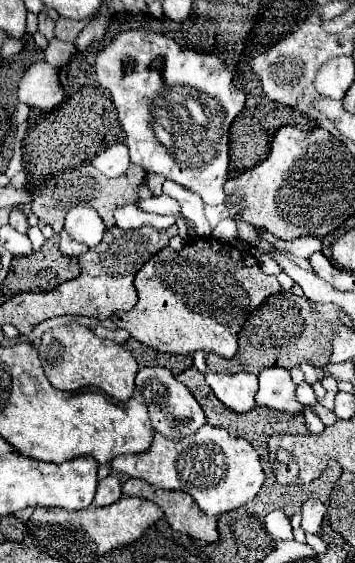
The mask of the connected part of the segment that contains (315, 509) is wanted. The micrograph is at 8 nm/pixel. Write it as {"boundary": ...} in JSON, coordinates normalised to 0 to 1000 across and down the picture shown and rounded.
{"boundary":[[[868,886],[851,893],[851,940],[862,947],[896,947],[901,929],[918,915],[918,897],[896,886]]]}

